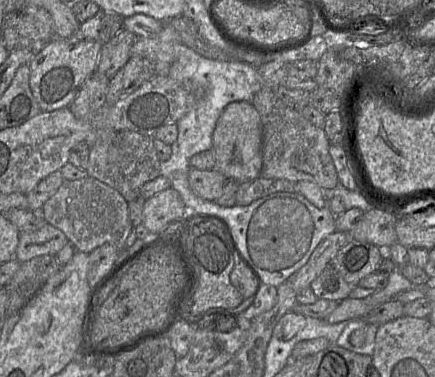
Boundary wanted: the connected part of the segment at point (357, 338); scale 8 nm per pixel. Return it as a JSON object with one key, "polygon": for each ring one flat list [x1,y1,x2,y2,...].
{"polygon":[[364,319,350,320,338,337,336,345,372,357,378,327]]}

